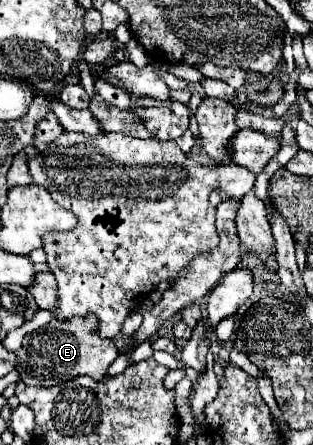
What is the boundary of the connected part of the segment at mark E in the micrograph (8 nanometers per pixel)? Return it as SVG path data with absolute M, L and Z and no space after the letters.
M94 316L86 318L70 318L56 320L46 326L30 332L22 340L22 348L18 350L18 372L20 380L28 386L44 386L52 388L58 382L66 382L76 376L90 376L92 380L102 380L110 368L110 364L118 358L118 348L112 340L96 336L98 320Z

